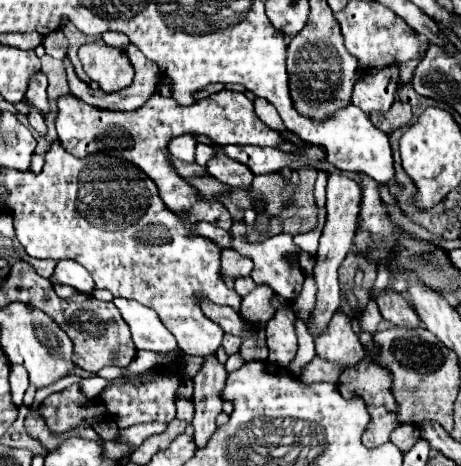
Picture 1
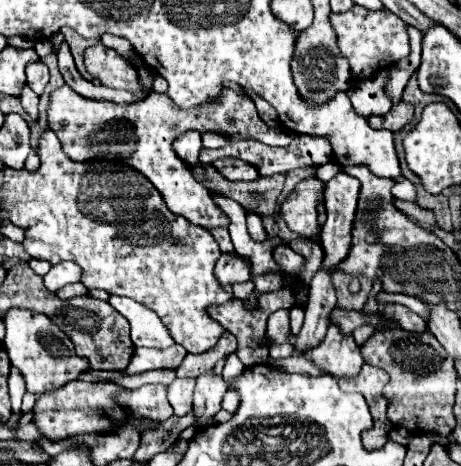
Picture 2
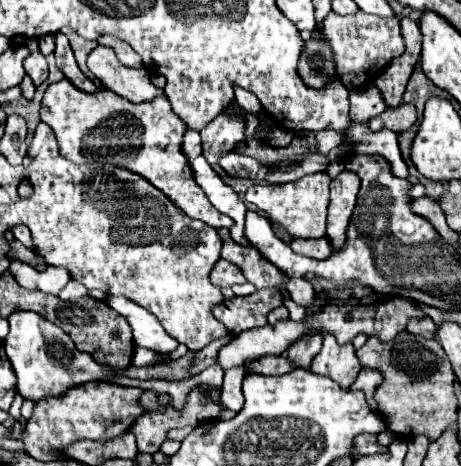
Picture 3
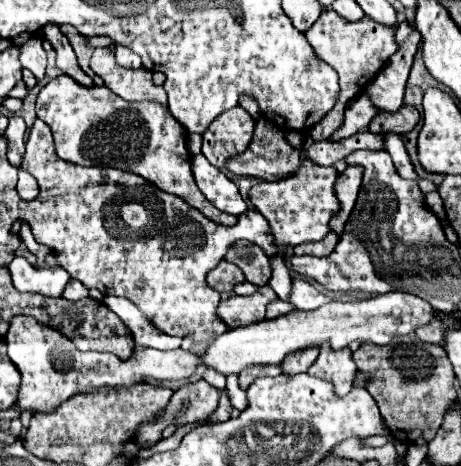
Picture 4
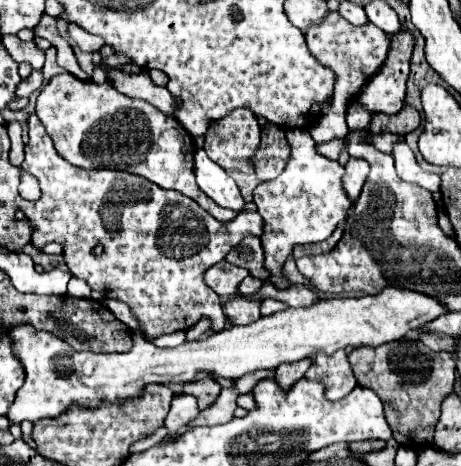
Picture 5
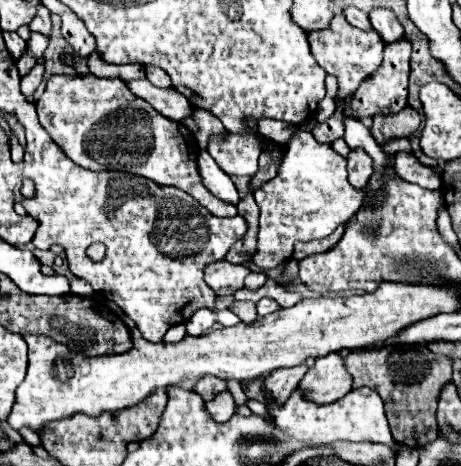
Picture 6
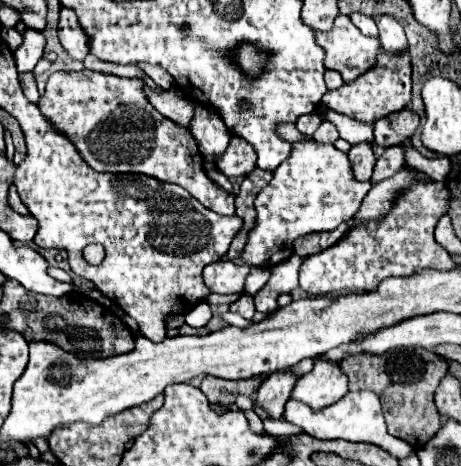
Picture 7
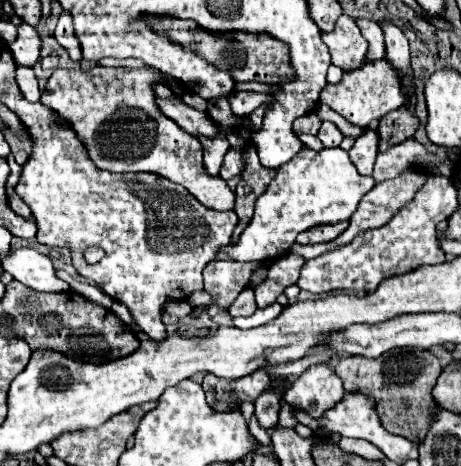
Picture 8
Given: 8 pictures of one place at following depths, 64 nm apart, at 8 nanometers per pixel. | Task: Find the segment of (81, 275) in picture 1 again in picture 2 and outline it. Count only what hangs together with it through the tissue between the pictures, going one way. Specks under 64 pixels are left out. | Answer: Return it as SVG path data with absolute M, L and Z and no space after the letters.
M72 262L58 264L58 266L52 266L50 272L42 280L50 292L56 292L58 288L62 288L66 284L80 282L80 268L76 268L76 264L72 264Z

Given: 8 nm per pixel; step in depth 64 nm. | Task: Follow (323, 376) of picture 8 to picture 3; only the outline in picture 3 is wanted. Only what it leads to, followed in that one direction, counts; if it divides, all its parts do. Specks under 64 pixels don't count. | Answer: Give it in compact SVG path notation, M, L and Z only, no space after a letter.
M324 336L322 350L312 360L310 372L318 376L330 376L346 392L350 390L352 382L360 372L360 362L356 360L356 352L352 344L340 346L336 344L336 340L332 340L332 336Z

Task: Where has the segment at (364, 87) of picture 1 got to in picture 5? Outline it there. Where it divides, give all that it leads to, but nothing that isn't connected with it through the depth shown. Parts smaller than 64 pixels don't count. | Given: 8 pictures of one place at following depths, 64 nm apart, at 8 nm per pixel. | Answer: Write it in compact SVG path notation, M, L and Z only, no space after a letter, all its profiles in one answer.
M350 104L348 112L346 112L346 122L348 128L366 128L370 124L372 114L364 112L364 108L360 108L358 104Z

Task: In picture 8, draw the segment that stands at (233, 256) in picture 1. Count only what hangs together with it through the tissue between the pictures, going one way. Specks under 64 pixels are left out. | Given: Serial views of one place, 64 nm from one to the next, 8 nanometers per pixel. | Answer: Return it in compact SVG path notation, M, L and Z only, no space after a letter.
M212 260L204 268L204 290L212 296L212 304L230 308L236 296L250 286L250 278L258 268L268 266L262 262L236 262L236 260Z

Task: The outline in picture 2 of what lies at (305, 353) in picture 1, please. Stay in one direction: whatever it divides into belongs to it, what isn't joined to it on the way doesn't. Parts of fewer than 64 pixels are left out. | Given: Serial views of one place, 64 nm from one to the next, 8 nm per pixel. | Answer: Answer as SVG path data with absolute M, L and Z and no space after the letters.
M299 305L289 310L291 334L297 336L304 323L304 308Z

